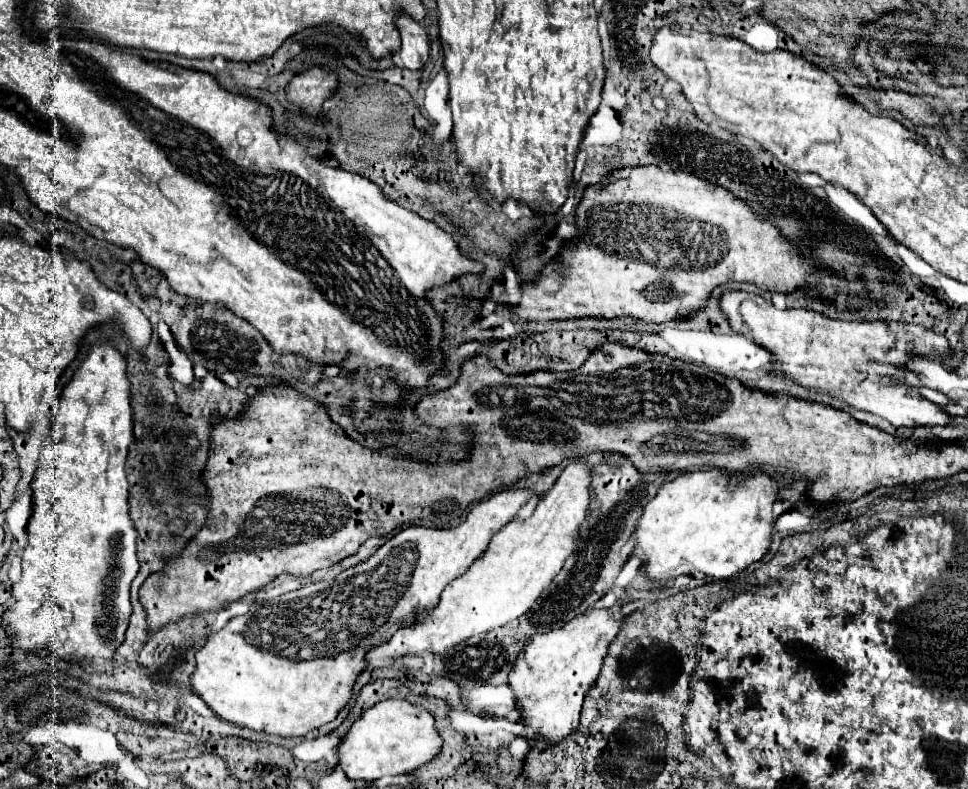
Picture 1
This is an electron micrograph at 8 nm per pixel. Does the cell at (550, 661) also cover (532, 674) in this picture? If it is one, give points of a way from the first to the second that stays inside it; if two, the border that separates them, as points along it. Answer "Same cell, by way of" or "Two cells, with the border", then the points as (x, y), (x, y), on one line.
Same cell, by way of (539, 666)

